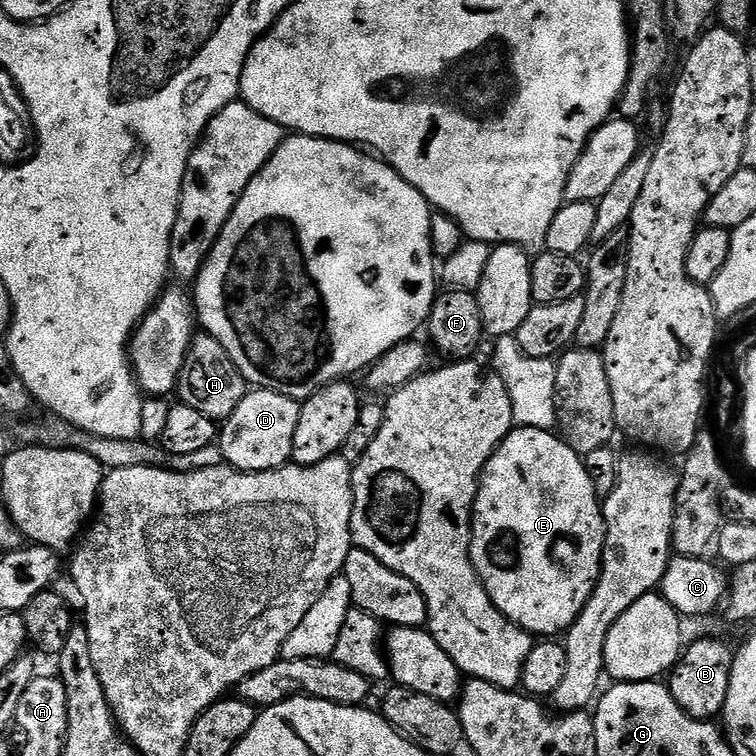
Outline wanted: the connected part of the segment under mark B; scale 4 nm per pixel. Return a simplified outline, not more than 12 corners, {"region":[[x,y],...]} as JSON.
{"region":[[696,640],[666,687],[690,718],[712,722],[730,694],[734,648]]}

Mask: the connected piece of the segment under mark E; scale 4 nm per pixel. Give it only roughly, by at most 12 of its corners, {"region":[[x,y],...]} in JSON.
{"region":[[513,427],[480,473],[472,565],[556,638],[600,577],[604,510],[555,431]]}

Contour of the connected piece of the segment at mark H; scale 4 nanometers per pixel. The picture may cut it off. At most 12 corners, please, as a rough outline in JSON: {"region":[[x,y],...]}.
{"region":[[193,335],[179,403],[223,422],[249,390],[230,354]]}

